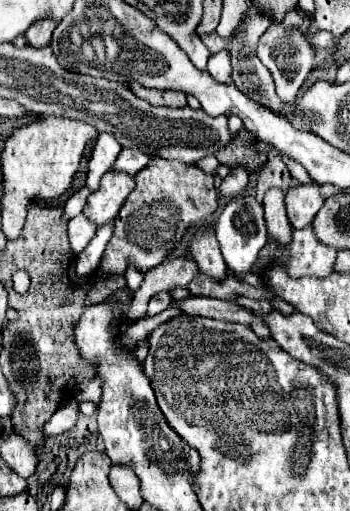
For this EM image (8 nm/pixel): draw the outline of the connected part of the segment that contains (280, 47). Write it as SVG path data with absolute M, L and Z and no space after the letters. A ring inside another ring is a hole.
M272 24L264 32L264 36L260 38L260 44L258 44L258 58L264 62L266 68L270 68L274 78L280 78L278 80L280 82L280 98L284 102L288 100L288 104L294 102L304 80L314 70L314 48L310 46L304 30L302 28L284 28L284 24ZM278 60L280 60L280 68L278 68Z

